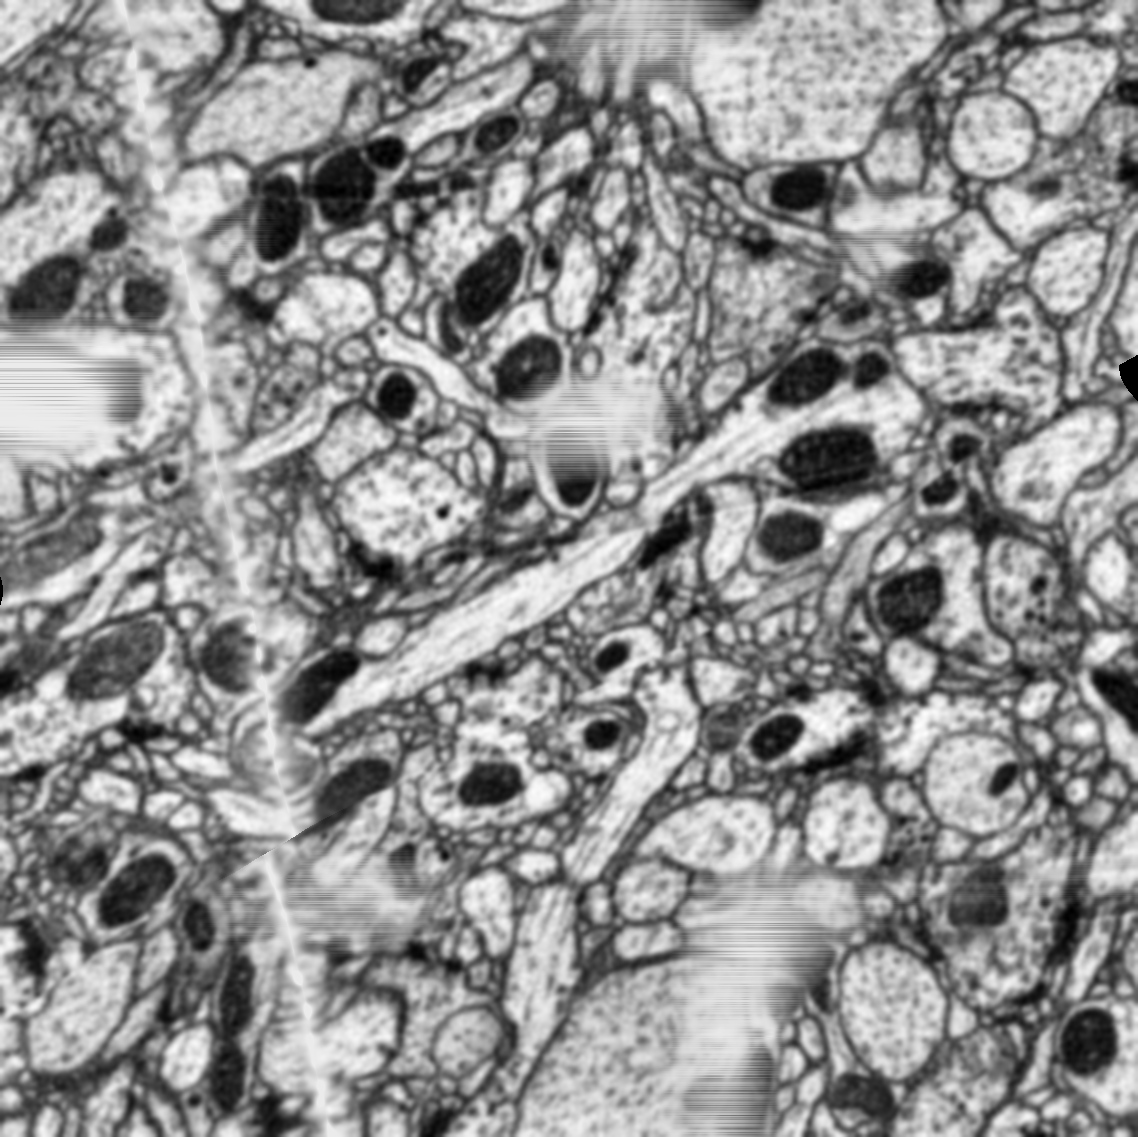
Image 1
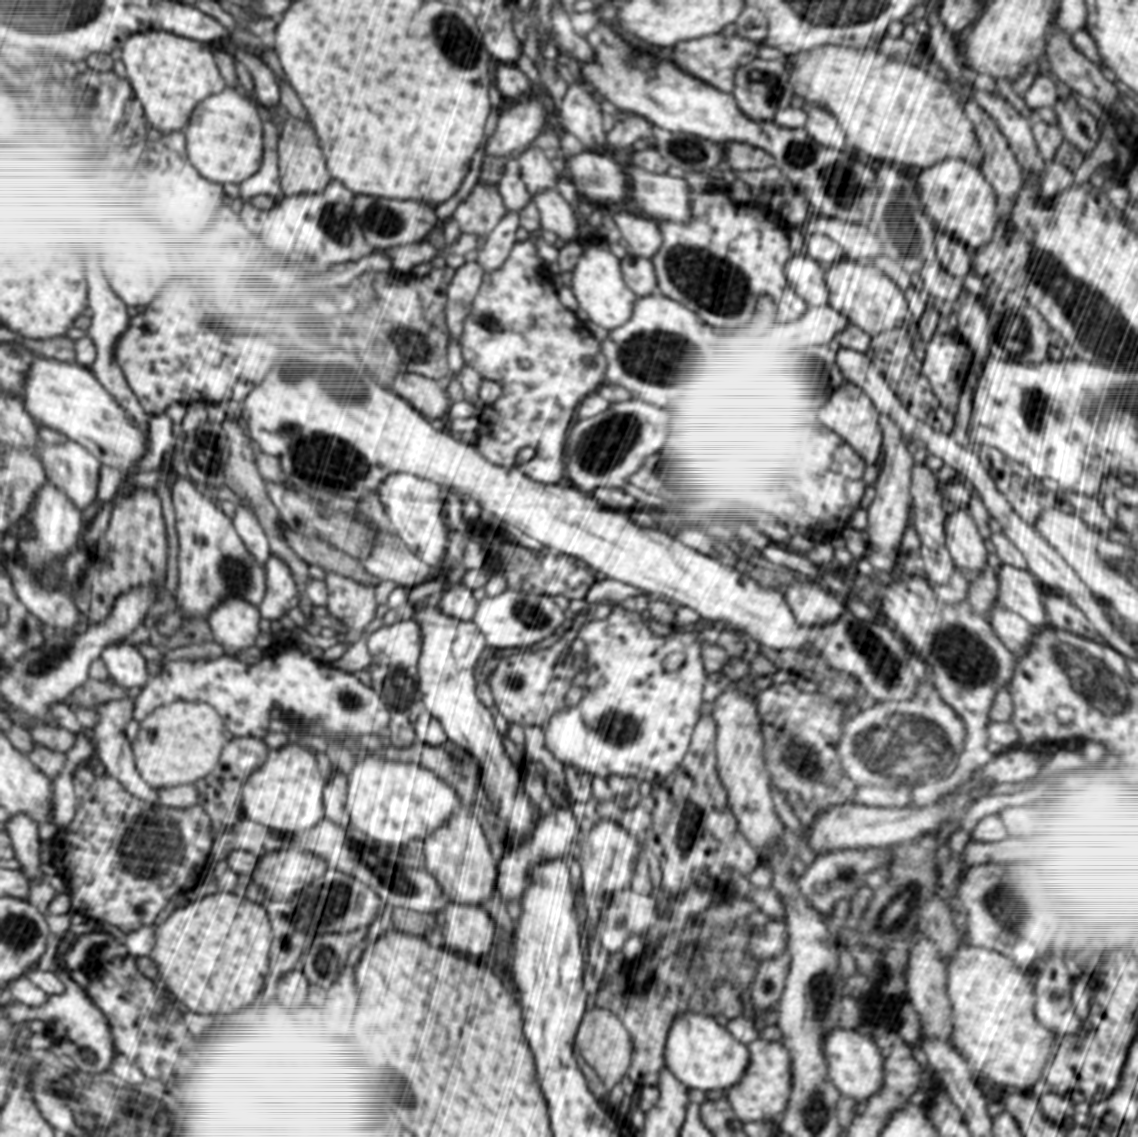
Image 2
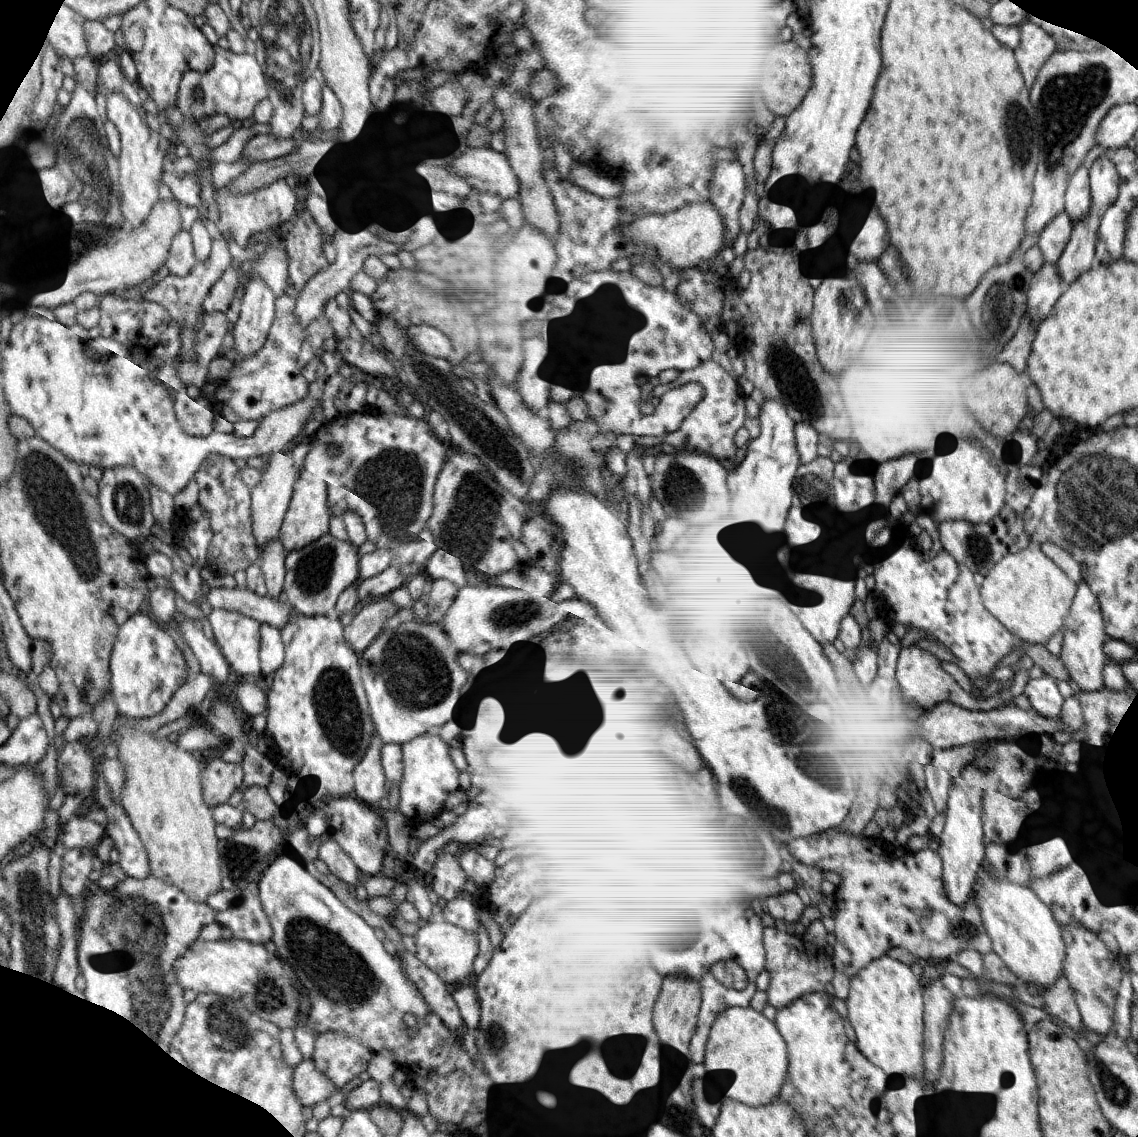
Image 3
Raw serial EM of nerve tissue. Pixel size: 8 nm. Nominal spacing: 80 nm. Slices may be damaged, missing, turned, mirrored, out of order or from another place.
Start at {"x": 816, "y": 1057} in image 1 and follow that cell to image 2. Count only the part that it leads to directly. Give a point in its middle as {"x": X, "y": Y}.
{"x": 294, "y": 989}

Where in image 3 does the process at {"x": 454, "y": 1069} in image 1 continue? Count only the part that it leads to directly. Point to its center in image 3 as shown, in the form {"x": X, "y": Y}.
{"x": 786, "y": 79}

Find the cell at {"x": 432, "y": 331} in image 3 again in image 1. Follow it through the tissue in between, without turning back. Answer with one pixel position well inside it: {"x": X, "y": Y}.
{"x": 379, "y": 638}

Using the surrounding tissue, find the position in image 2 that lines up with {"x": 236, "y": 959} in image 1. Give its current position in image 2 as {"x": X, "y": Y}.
{"x": 832, "y": 967}

